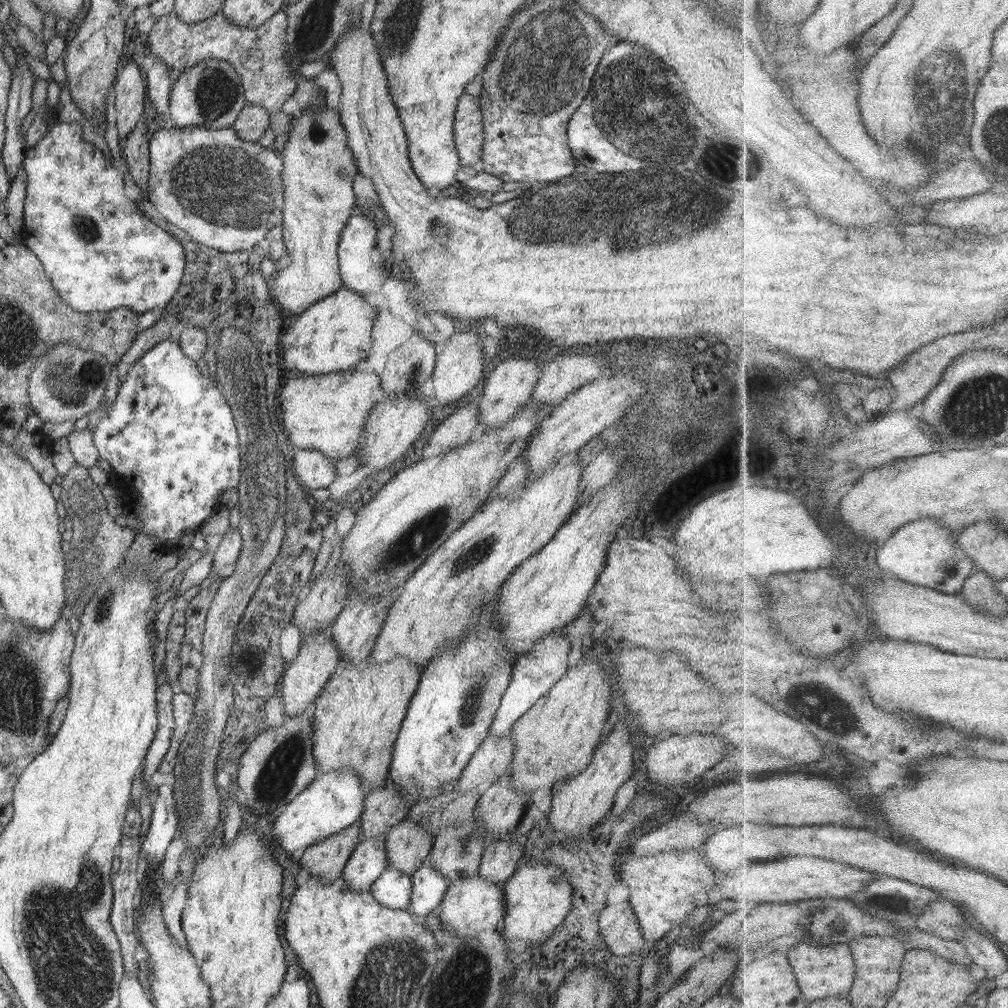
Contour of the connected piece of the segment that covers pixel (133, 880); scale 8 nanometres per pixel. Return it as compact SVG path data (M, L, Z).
M129 803L126 811L124 826L122 827L122 836L119 846L120 866L118 872L111 877L113 886L113 905L109 916L110 924L118 937L120 950L122 951L122 961L124 962L124 978L130 978L133 973L139 975L143 971L143 965L135 959L134 952L140 946L135 934L134 909L136 905L136 896L139 895L144 876L144 863L140 859L140 846L144 840L142 837L142 816L134 803Z

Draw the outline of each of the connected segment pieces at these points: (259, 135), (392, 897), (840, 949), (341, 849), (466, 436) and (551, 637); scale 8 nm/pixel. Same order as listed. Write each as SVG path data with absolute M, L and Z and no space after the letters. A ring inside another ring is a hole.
M247 104L232 124L236 135L247 142L262 140L270 126L270 114L262 106L254 104Z
M388 867L372 883L372 895L378 903L392 909L407 909L412 896L412 879L404 871Z
M832 942L831 944L834 946L822 946L822 948L806 943L798 944L790 954L798 980L800 980L800 986L804 988L804 996L808 996L808 1000L849 997L852 987L855 986L858 966L851 943Z
M360 819L334 835L302 850L296 858L300 870L306 868L310 876L320 877L322 881L340 877L346 867L352 851L360 839Z
M469 401L463 407L457 407L451 415L434 430L432 435L425 440L421 458L438 456L470 441L470 435L480 422L480 407L477 402Z
M562 630L550 631L550 633L546 633L545 636L536 640L534 647L516 661L510 684L502 696L497 714L489 729L490 735L502 737L502 735L510 733L514 723L528 712L529 708L532 708L532 705L540 697L548 693L552 685L560 680L560 677L564 676L564 673L568 670L568 653L570 650L571 642L566 634L562 634Z

